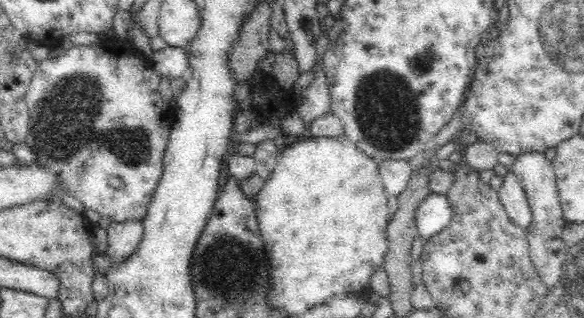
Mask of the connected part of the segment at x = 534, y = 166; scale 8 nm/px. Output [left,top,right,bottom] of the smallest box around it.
[511,152,568,288]

